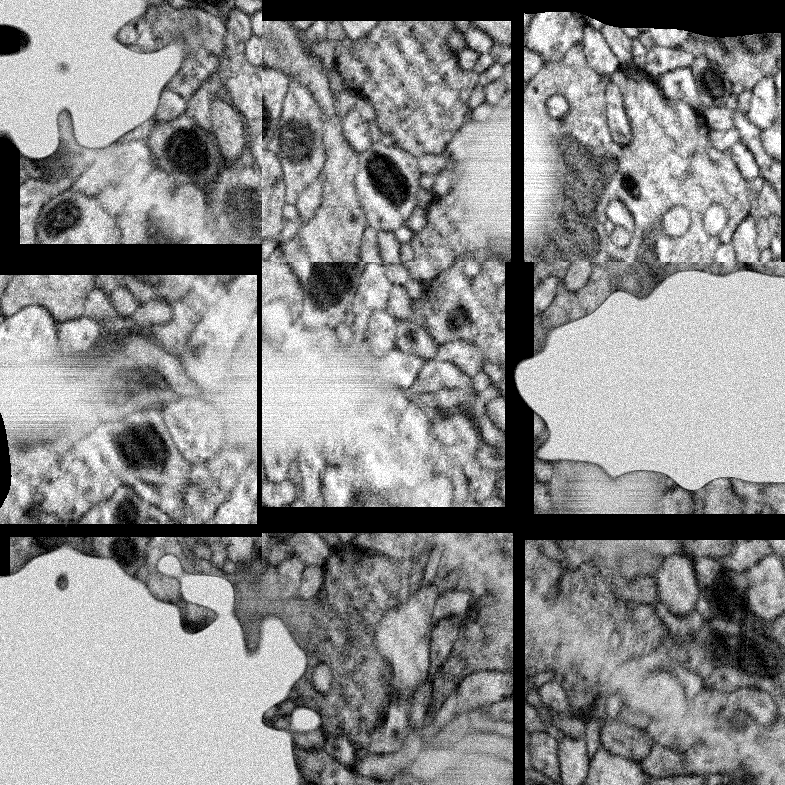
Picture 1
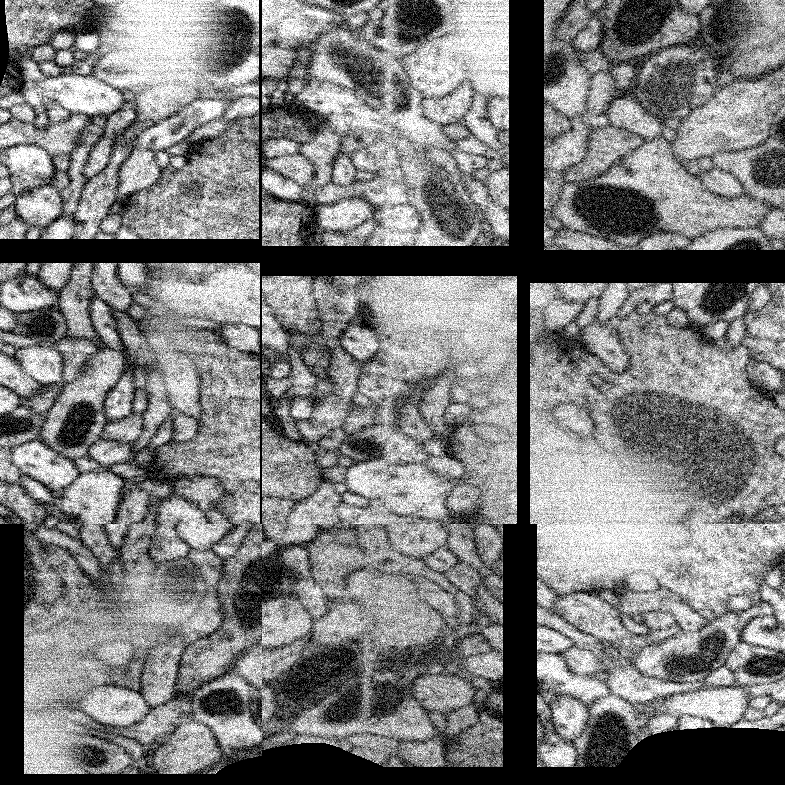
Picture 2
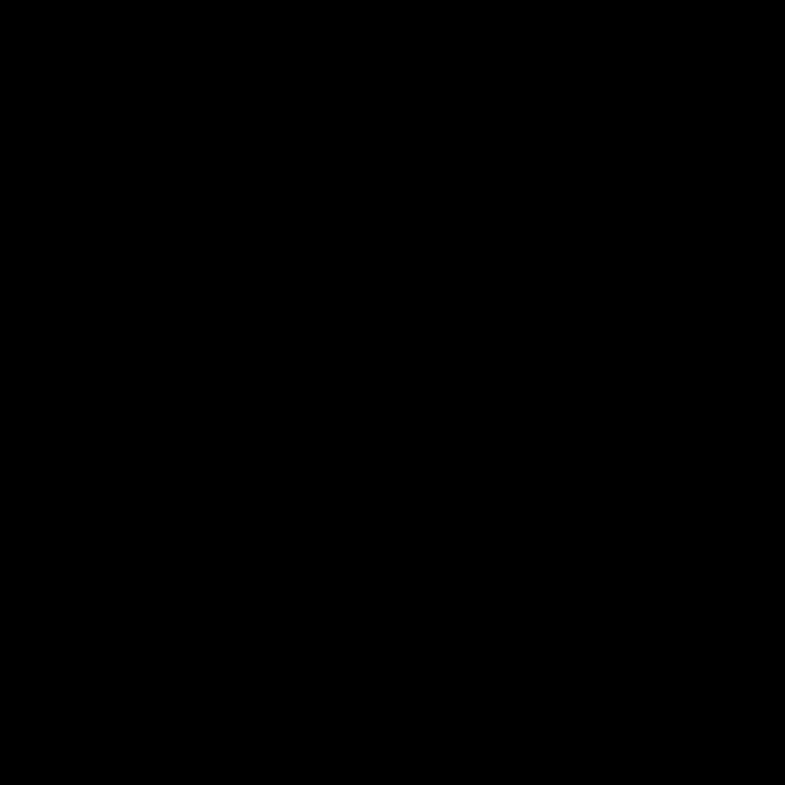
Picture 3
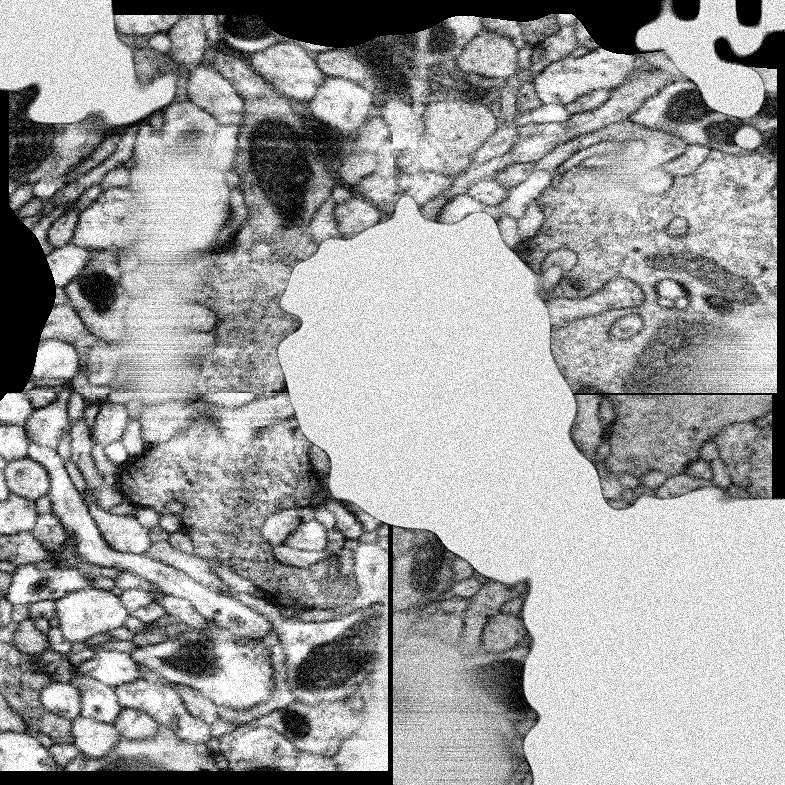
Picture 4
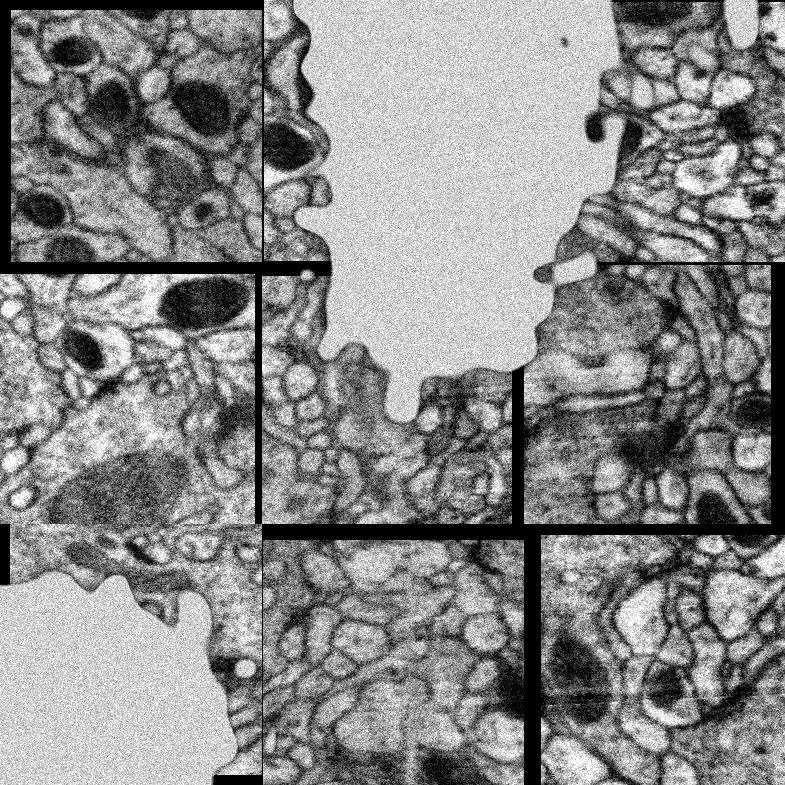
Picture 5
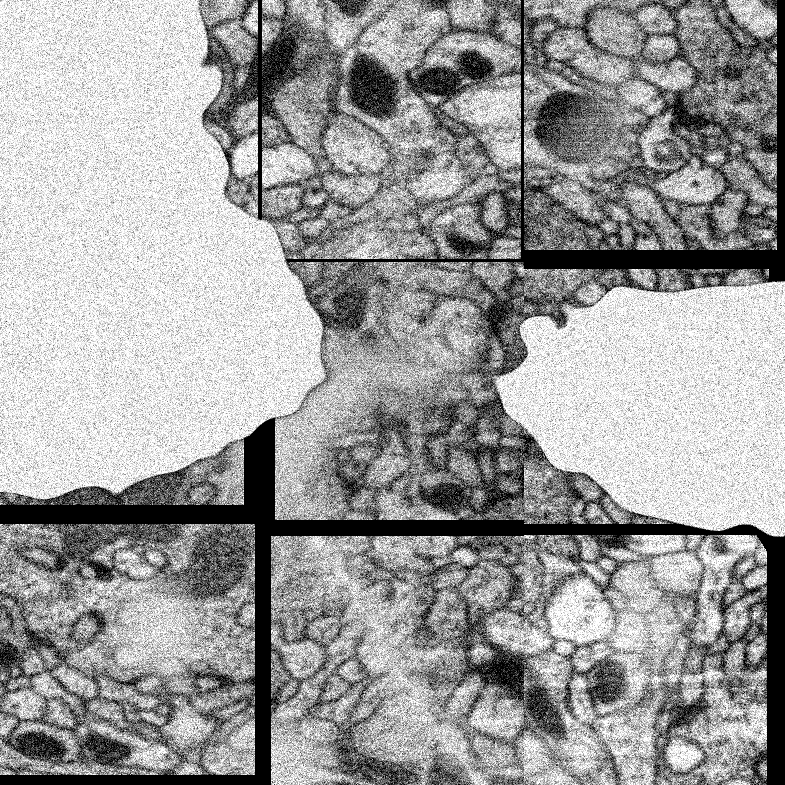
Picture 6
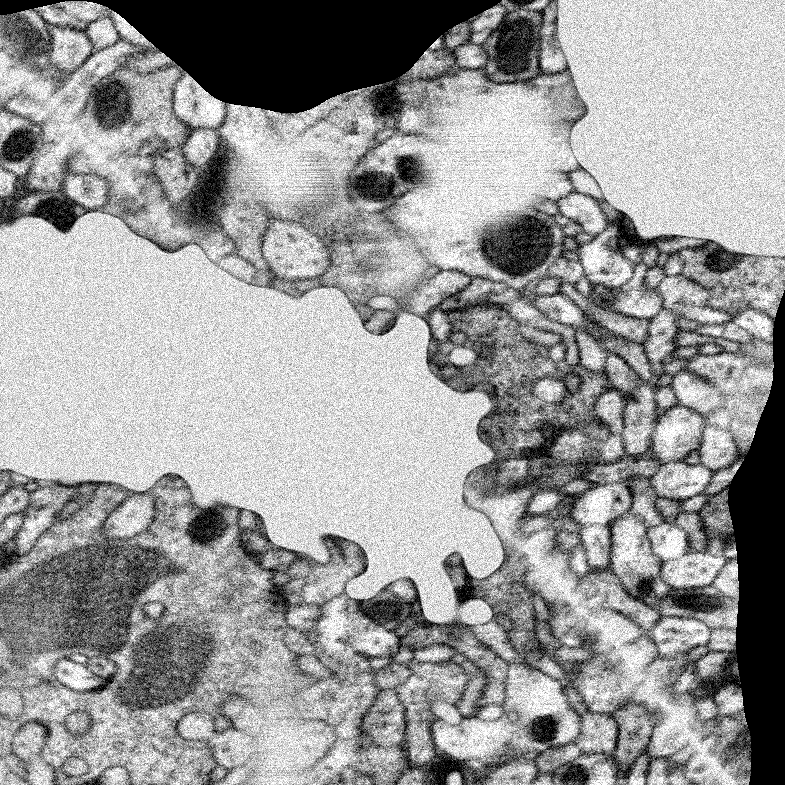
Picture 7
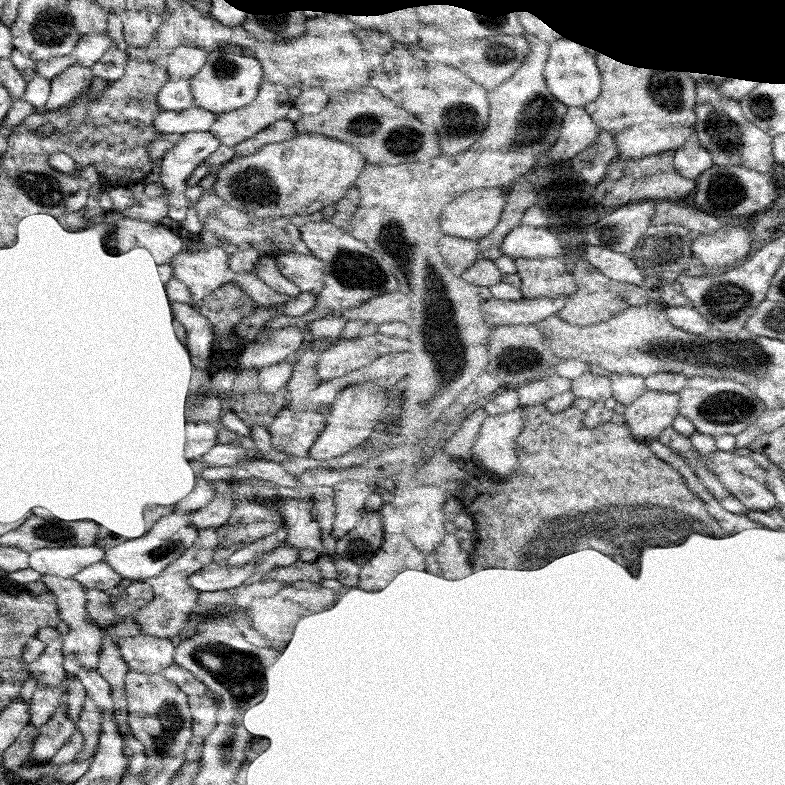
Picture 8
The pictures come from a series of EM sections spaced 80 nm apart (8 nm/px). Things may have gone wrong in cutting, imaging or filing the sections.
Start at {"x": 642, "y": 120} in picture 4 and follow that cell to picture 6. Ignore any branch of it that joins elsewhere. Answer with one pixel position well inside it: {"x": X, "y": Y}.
{"x": 100, "y": 742}

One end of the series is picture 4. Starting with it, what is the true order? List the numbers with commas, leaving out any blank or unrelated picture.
4, 5, 2, 1, 6, 7, 8

